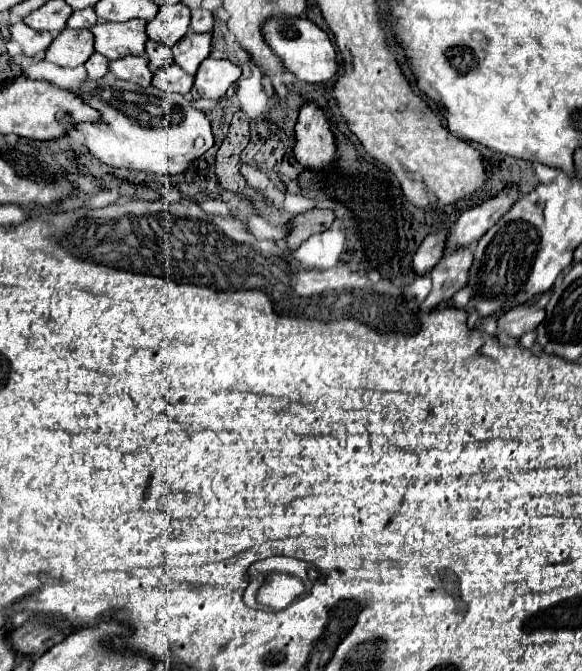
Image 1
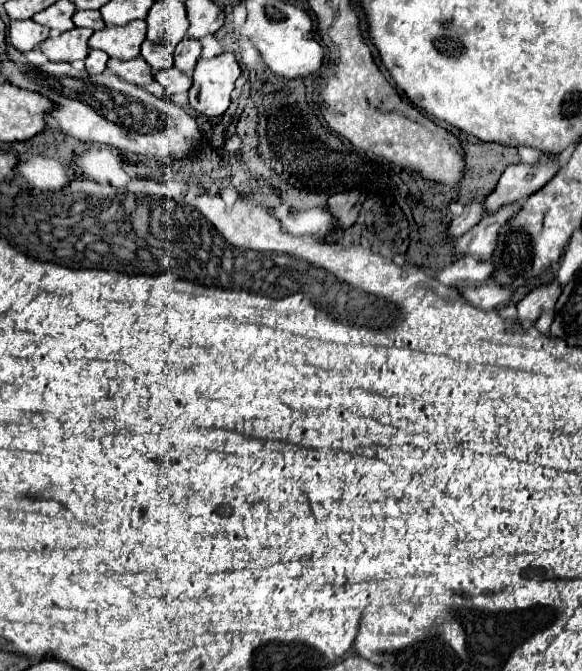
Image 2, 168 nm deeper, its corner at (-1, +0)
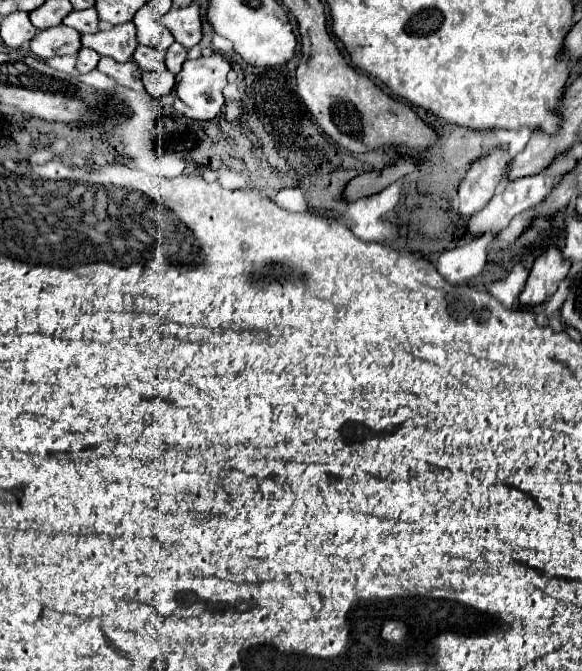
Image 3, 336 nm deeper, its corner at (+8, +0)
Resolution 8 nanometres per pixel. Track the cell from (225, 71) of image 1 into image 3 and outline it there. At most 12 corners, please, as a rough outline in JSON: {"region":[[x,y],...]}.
{"region":[[213,53],[185,61],[175,111],[213,119],[225,99],[229,61]]}

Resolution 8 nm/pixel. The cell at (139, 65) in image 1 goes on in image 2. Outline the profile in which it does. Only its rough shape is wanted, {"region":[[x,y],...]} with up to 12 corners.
{"region":[[142,57],[108,59],[108,69],[122,81],[140,85],[154,81]]}

